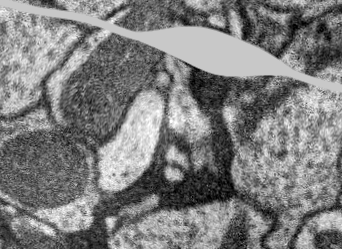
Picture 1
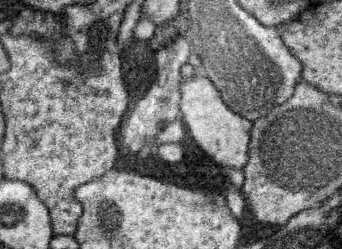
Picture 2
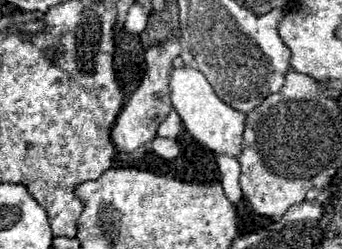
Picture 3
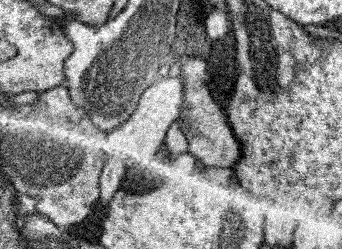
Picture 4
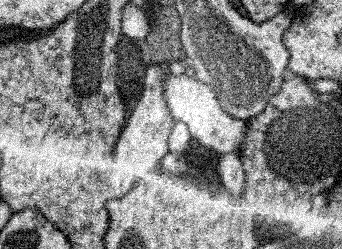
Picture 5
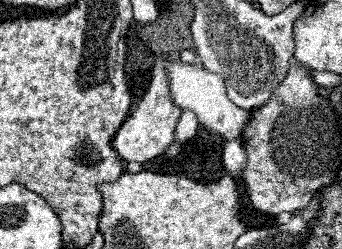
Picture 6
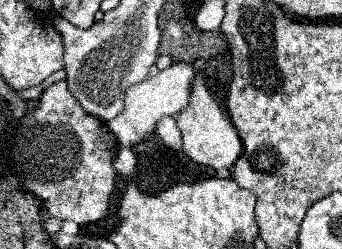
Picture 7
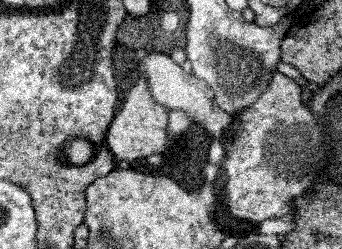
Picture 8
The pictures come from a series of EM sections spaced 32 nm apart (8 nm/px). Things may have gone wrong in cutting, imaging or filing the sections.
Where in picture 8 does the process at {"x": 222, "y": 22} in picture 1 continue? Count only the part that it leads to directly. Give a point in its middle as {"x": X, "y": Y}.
{"x": 135, "y": 0}

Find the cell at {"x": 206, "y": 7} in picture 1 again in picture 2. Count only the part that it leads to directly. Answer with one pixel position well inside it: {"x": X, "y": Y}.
{"x": 163, "y": 6}

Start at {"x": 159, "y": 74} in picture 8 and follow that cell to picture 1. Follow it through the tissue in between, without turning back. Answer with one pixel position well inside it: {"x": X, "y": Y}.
{"x": 121, "y": 164}

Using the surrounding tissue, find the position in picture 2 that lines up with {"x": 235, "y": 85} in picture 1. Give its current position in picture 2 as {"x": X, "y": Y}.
{"x": 114, "y": 69}

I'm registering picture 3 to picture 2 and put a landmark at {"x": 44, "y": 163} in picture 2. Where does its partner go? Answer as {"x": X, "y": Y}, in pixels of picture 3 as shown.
{"x": 40, "y": 164}

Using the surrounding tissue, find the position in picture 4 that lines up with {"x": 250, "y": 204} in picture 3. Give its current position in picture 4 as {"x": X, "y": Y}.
{"x": 86, "y": 213}

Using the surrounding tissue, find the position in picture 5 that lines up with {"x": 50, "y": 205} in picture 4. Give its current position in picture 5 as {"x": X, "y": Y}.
{"x": 297, "y": 205}

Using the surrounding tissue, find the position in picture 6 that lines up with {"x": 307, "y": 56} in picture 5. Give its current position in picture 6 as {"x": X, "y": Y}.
{"x": 315, "y": 48}

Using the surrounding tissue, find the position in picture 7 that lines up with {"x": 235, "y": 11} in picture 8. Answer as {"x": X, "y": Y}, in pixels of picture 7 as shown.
{"x": 111, "y": 13}

